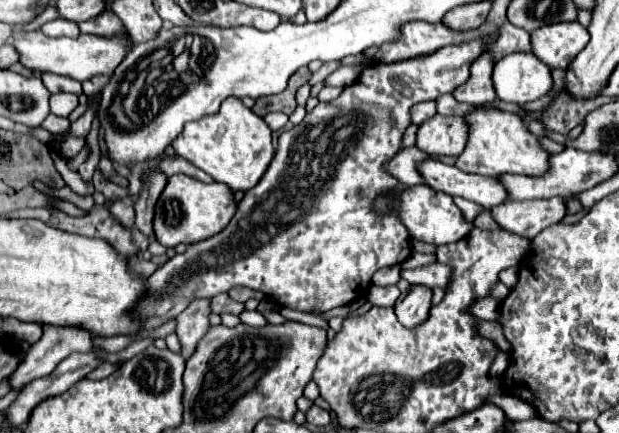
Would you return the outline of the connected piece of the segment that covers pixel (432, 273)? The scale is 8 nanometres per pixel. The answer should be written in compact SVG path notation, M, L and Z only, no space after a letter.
M436 262L416 270L402 270L402 278L406 278L410 284L422 284L428 288L440 286L444 290L446 284L450 282L450 266Z

